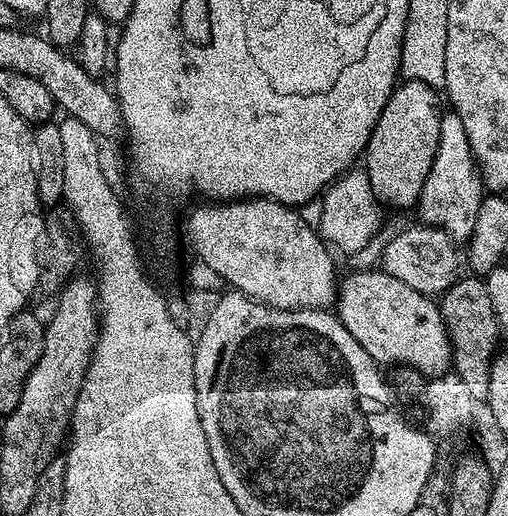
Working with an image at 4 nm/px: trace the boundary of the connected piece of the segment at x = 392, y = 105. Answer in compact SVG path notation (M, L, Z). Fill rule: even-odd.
M403 81L395 85L388 104L384 104L384 112L380 112L380 120L376 120L376 128L364 151L364 169L372 184L372 192L383 207L413 207L417 203L420 192L424 188L424 180L428 180L428 172L432 168L436 148L440 144L440 120L443 111L438 110L438 94L439 91L435 87L423 82Z

